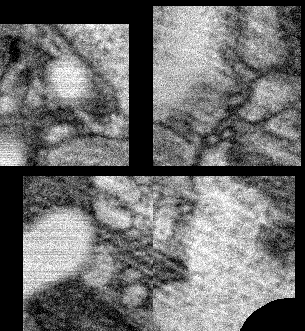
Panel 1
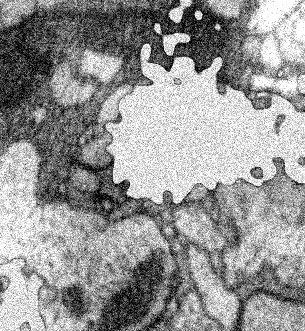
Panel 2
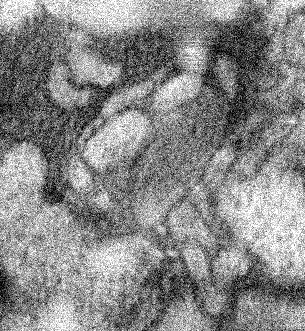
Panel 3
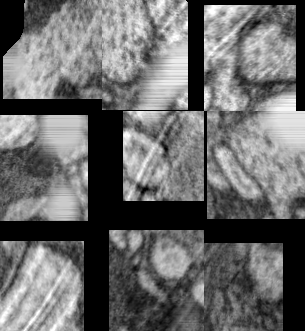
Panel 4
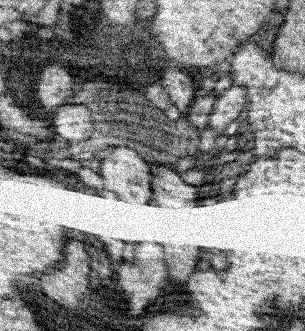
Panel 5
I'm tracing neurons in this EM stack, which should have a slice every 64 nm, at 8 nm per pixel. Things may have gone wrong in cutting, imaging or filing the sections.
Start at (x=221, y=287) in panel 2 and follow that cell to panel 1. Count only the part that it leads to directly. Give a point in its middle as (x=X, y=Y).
(x=275, y=91)

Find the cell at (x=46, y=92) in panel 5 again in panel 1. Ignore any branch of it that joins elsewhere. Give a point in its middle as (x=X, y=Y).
(x=56, y=133)

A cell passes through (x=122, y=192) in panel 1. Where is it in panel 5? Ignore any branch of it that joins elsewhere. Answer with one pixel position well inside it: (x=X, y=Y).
(x=74, y=124)

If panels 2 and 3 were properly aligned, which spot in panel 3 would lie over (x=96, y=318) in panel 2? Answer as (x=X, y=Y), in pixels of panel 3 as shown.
(x=98, y=323)

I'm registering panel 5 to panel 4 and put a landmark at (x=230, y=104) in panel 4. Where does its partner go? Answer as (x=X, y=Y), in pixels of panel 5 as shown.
(x=243, y=62)

